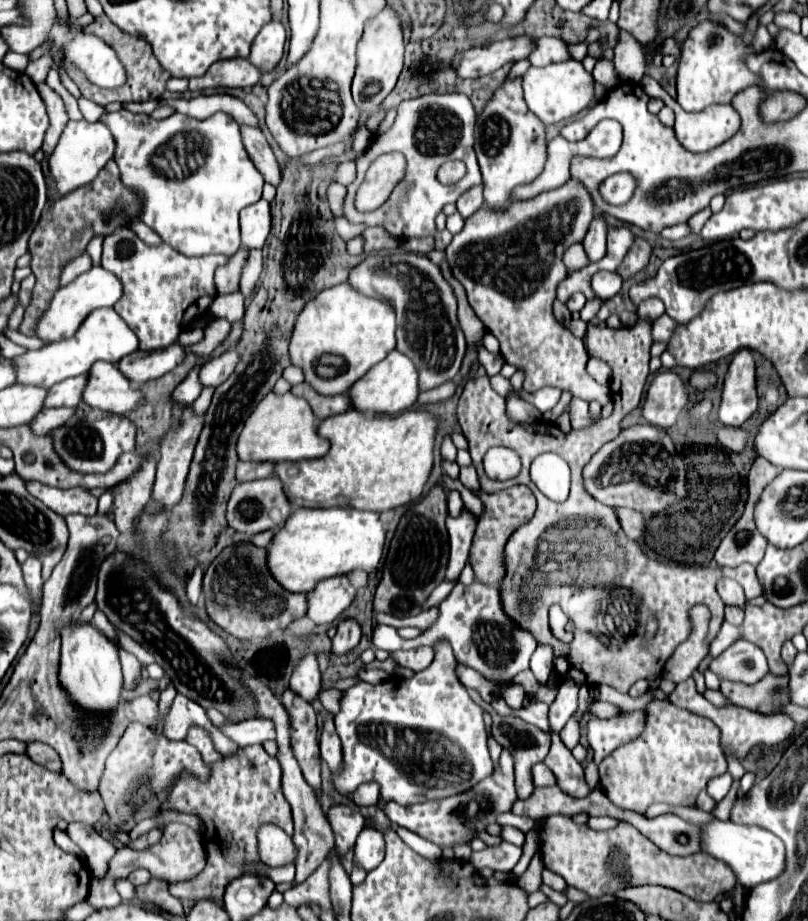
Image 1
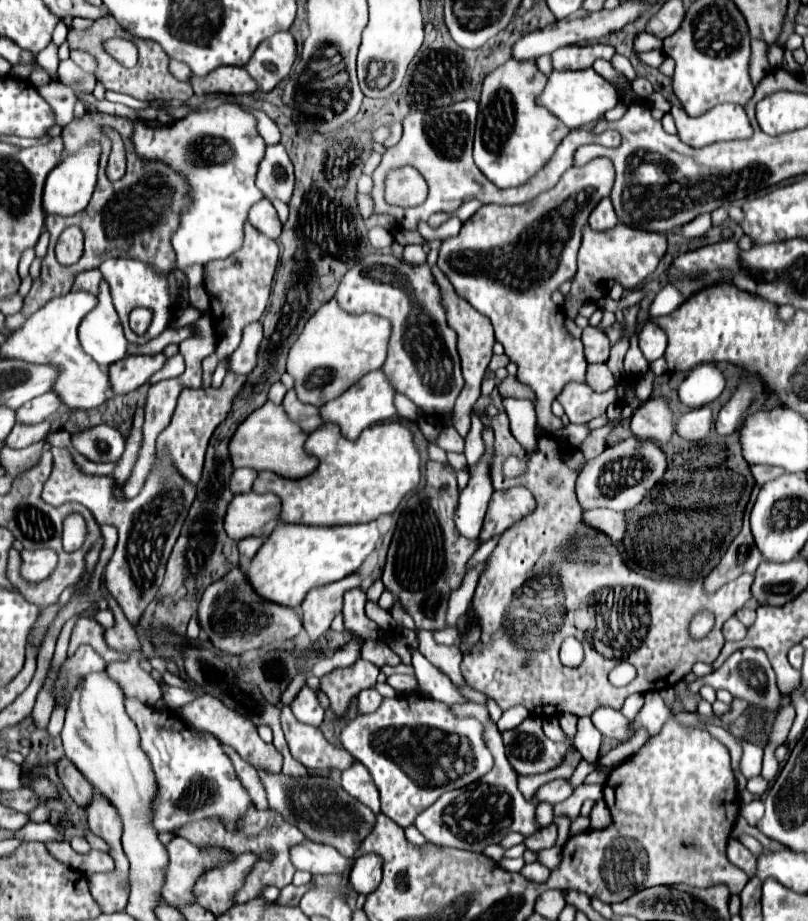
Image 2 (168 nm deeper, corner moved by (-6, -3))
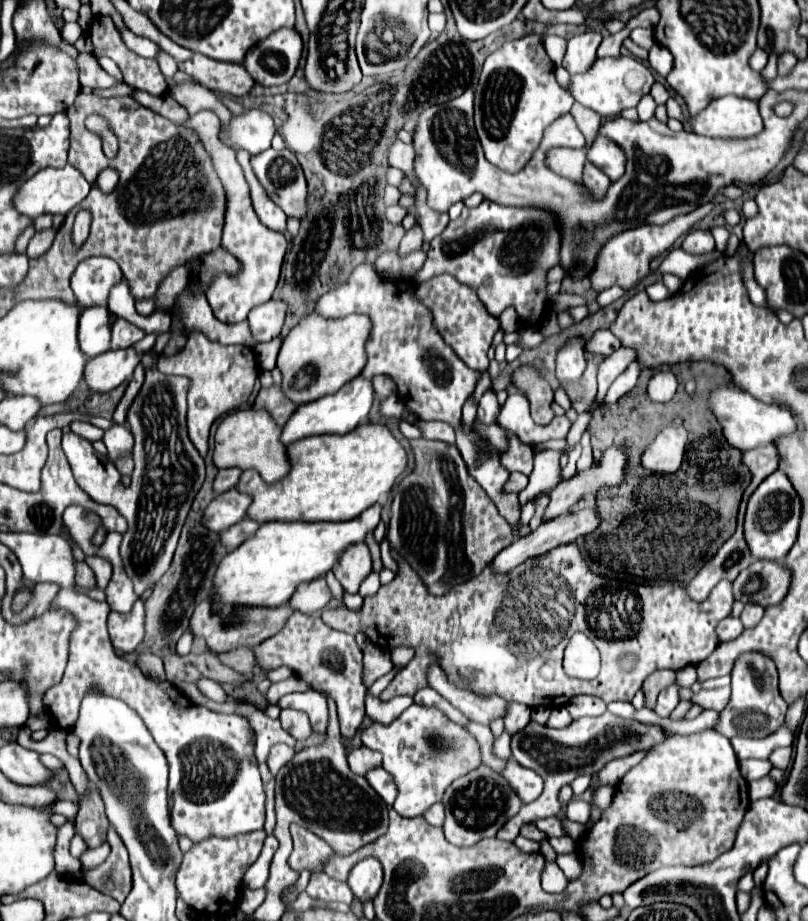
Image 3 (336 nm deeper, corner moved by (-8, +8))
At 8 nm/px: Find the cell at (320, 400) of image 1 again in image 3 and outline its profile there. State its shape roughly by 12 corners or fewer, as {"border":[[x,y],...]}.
{"border":[[282,386],[262,388],[254,408],[266,408],[284,426],[296,404]]}

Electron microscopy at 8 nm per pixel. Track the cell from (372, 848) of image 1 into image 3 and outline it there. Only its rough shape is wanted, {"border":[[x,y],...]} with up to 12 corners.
{"border":[[360,860],[348,886],[360,900],[374,898],[382,884],[382,864]]}

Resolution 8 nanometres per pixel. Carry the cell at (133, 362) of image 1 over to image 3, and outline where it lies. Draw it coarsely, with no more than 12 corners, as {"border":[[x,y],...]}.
{"border":[[110,350],[86,364],[86,386],[110,392],[146,352]]}

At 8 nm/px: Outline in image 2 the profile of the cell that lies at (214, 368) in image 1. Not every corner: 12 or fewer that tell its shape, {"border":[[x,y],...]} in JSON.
{"border":[[260,321],[246,325],[228,371],[248,375],[256,367],[262,337]]}

